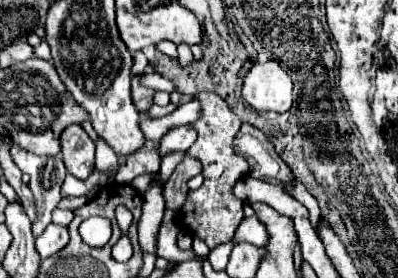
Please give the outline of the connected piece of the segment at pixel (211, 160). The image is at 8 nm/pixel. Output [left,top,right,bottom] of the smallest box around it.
[180,92,248,250]

